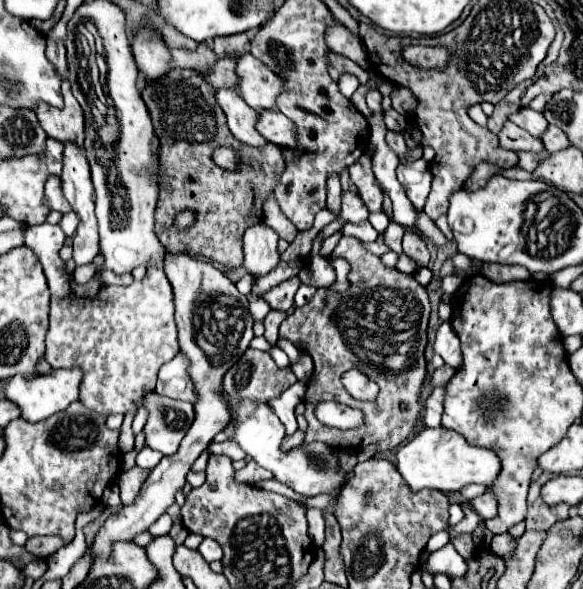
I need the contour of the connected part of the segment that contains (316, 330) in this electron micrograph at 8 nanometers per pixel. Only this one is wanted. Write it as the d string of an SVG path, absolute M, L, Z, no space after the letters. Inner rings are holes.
M342 237L332 255L346 257L352 265L348 277L350 289L334 295L318 289L308 305L296 307L294 313L282 321L280 331L280 335L292 343L298 341L314 361L312 383L318 387L318 401L304 401L308 421L306 441L320 441L328 447L350 451L376 445L376 451L384 453L408 439L424 411L420 393L426 379L424 349L430 319L428 293L412 275L386 267L380 257L368 253L354 237ZM404 363L408 363L406 373L402 371ZM354 367L380 385L380 395L374 403L356 401L344 389L340 377ZM320 401L338 401L348 407L358 407L364 411L366 423L350 431L326 427L314 415L314 407ZM400 403L408 403L408 411L400 411Z

